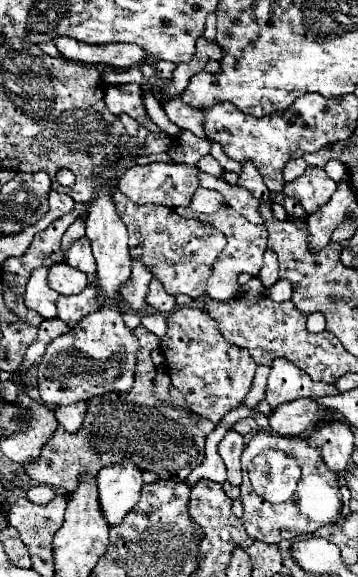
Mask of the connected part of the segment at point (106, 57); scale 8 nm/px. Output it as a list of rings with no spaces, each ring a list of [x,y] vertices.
[[[58,37],[54,39],[54,45],[62,51],[66,59],[86,63],[86,65],[108,65],[114,69],[128,69],[148,59],[148,51],[132,43],[88,45],[88,43],[76,43],[76,39]]]

